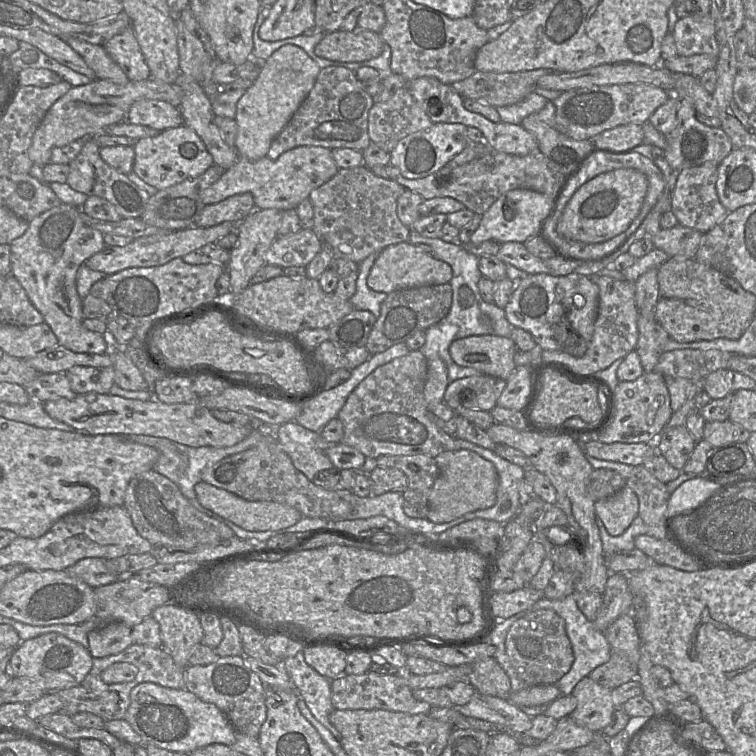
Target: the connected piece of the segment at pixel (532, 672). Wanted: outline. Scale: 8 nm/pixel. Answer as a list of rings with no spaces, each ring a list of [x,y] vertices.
[[[551,609],[530,611],[516,620],[506,635],[505,646],[511,664],[527,686],[557,684],[574,662],[565,622]]]

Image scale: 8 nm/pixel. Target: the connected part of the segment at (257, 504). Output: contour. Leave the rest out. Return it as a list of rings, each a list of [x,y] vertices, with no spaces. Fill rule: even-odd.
[[[205,482],[197,483],[194,491],[202,507],[248,531],[280,530],[296,524],[303,518],[297,509],[289,505],[268,500],[249,501]]]

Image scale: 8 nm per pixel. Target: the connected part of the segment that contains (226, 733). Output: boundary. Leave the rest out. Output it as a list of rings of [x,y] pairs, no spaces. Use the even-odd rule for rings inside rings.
[[[141,683],[130,693],[130,705],[124,720],[141,736],[144,743],[172,752],[191,753],[211,744],[231,747],[236,742],[237,731],[226,715],[216,705],[202,701],[186,689]]]

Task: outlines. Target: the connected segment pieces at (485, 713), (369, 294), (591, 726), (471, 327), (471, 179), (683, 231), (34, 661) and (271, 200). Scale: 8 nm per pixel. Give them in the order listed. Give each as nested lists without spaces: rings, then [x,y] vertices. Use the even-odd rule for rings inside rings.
[[[476,691],[470,701],[455,706],[461,714],[493,723],[497,730],[510,729],[525,733],[532,727],[532,718],[508,699],[484,695]]]
[[[376,251],[358,263],[356,292],[350,298],[350,302],[355,309],[368,310],[374,314],[376,318],[380,315],[381,304],[387,294],[370,289],[367,285],[367,277],[380,252],[381,251]]]
[[[589,676],[582,678],[572,692],[577,700],[577,707],[569,716],[576,724],[593,732],[601,732],[611,721],[616,709],[612,690]]]
[[[410,231],[408,241],[414,245],[424,243],[431,246],[433,256],[448,263],[452,268],[452,278],[449,281],[452,288],[451,308],[441,321],[426,330],[425,344],[419,350],[426,359],[440,358],[445,363],[449,383],[456,379],[483,374],[477,369],[458,365],[449,353],[449,346],[456,339],[486,334],[511,337],[514,328],[508,322],[504,309],[499,308],[495,303],[483,301],[479,294],[478,281],[482,277],[478,268],[479,257],[466,251],[462,244],[445,242],[440,238],[426,238],[415,231]]]
[[[539,149],[526,156],[489,150],[464,165],[446,165],[434,174],[418,179],[403,177],[400,171],[390,164],[375,166],[370,170],[381,178],[393,180],[405,189],[419,194],[424,200],[450,197],[461,202],[465,209],[480,215],[483,215],[502,194],[514,189],[529,189],[557,198],[568,178],[564,174],[552,171]]]
[[[680,224],[668,229],[662,229],[651,237],[654,248],[663,250],[672,258],[695,258],[696,252],[701,244],[703,233],[687,228]]]
[[[46,633],[21,641],[15,648],[9,662],[12,677],[29,677],[43,683],[48,691],[58,691],[79,685],[93,665],[89,650],[59,633]]]
[[[298,146],[282,153],[276,159],[264,156],[258,160],[239,157],[210,187],[200,192],[204,205],[220,202],[227,197],[249,192],[253,195],[255,209],[275,208],[282,211],[296,209],[311,191],[336,175],[339,168],[331,150],[318,146]]]

